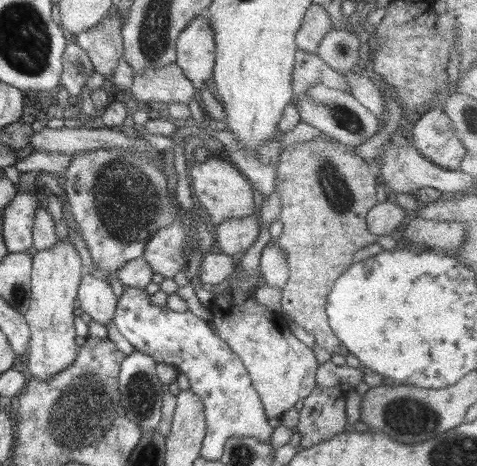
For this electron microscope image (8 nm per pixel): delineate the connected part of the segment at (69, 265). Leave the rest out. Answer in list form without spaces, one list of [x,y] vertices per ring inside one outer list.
[[[68,238],[58,240],[52,248],[40,250],[33,256],[32,298],[24,315],[31,332],[27,350],[28,372],[40,382],[46,382],[54,374],[62,372],[78,356],[73,312],[82,274],[82,260]]]

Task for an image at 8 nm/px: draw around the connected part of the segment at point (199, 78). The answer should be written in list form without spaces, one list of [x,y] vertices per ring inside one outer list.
[[[202,14],[188,22],[176,43],[175,63],[197,92],[204,90],[204,83],[213,77],[216,47],[214,34],[210,20]]]

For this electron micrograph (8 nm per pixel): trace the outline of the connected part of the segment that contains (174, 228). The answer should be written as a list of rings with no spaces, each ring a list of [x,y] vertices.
[[[177,219],[175,224],[158,230],[150,238],[142,256],[150,265],[153,274],[162,274],[164,278],[172,279],[177,272],[182,270],[187,272],[184,247],[186,247],[186,234]]]

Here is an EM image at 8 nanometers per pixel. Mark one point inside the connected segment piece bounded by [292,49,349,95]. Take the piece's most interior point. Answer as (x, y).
(309, 69)

